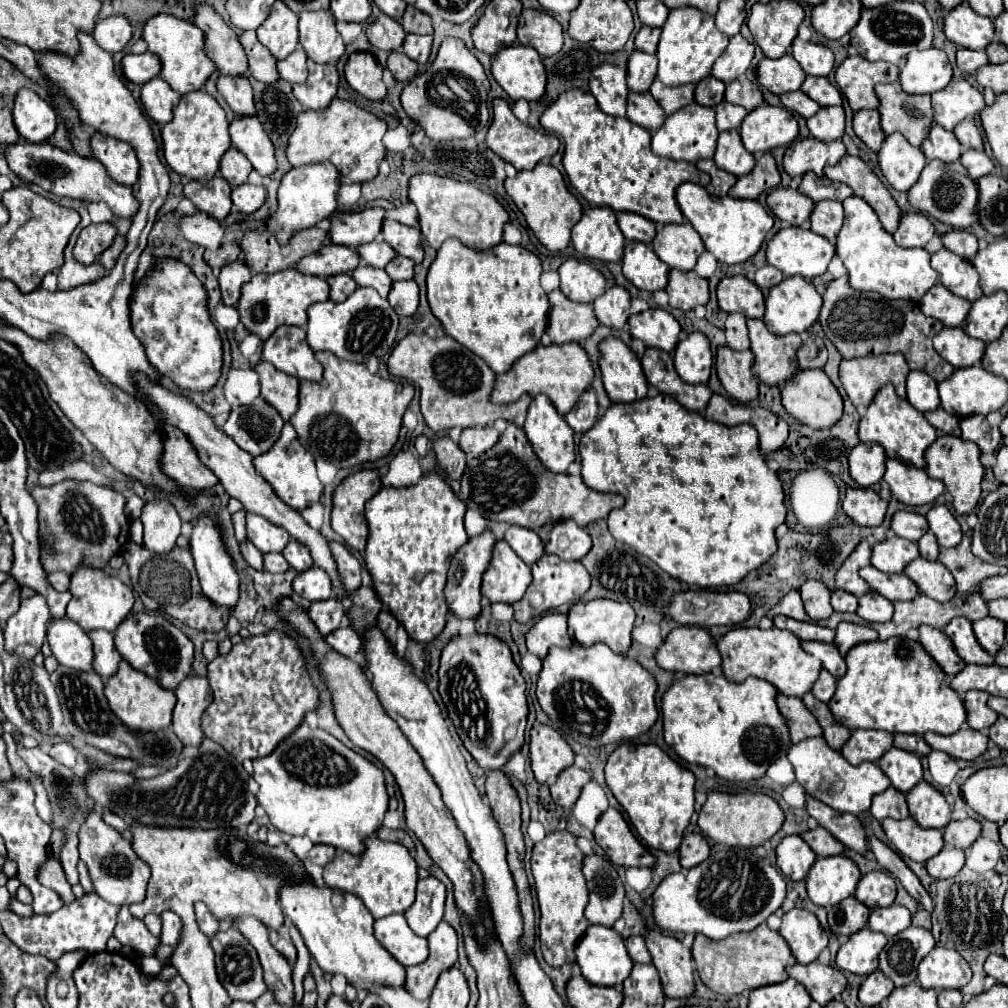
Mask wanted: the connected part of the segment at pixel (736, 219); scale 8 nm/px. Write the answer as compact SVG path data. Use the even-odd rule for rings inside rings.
M683 183L677 189L677 203L685 215L685 219L693 225L693 229L701 235L705 247L713 257L721 263L745 263L751 259L763 245L767 231L773 227L771 215L763 209L759 201L751 199L733 199L733 197L711 197L697 183Z

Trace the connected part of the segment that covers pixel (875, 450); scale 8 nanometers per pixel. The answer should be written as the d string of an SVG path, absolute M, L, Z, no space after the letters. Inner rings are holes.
M859 443L849 453L849 473L861 487L871 487L883 479L885 451L877 443Z

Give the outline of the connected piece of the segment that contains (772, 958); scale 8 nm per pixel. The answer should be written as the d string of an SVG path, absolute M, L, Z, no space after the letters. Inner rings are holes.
M761 923L759 927L755 927L753 931L747 933L733 933L721 941L713 941L705 935L695 935L695 943L693 943L693 959L697 963L697 973L701 977L701 981L715 993L721 995L737 995L743 991L751 991L763 985L773 985L779 981L787 979L787 965L795 965L795 957L789 951L789 945L785 943L785 939L767 927L767 923ZM715 943L735 951L733 955L725 955L715 951Z

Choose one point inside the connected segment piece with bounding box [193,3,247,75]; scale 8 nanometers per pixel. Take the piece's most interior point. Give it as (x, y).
(221, 44)

